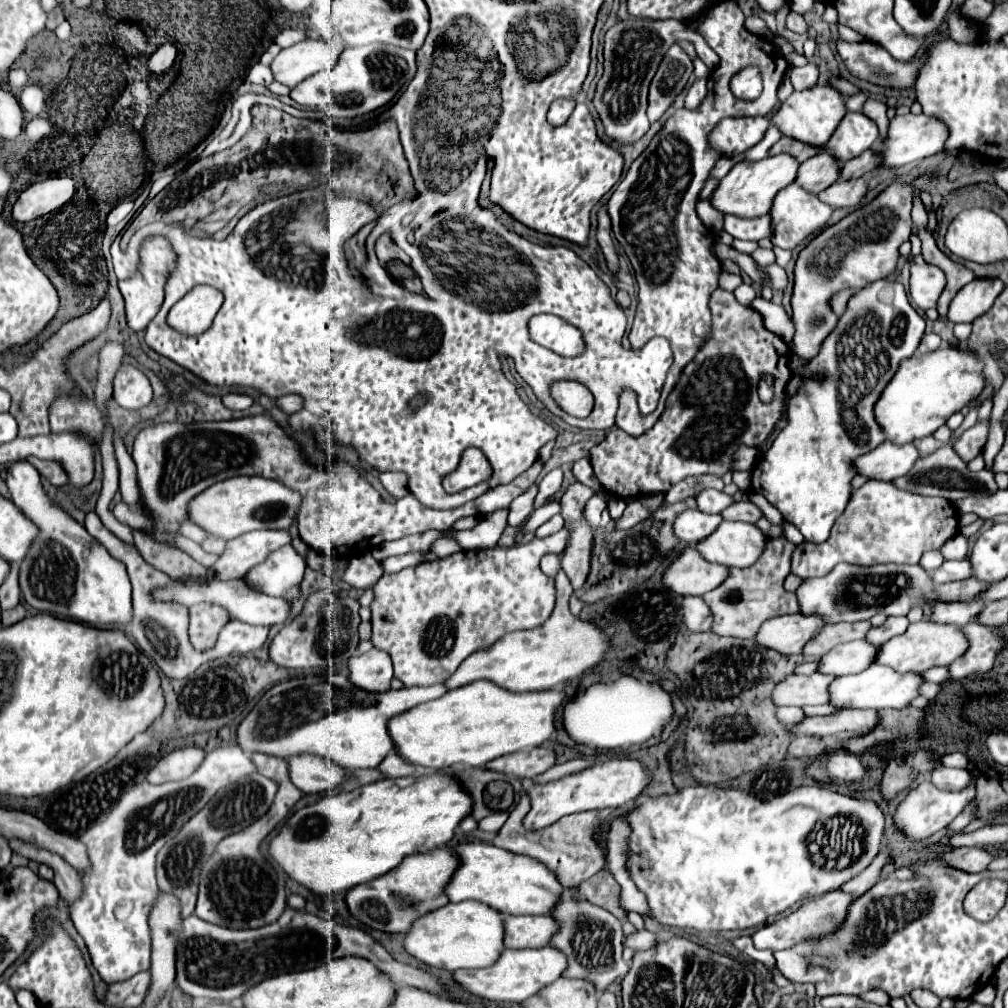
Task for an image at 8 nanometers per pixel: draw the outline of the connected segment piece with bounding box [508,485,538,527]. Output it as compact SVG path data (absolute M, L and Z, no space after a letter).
M532 485L528 491L524 491L520 497L516 497L510 505L510 513L508 513L508 525L516 527L520 525L528 515L530 515L530 509L534 505L534 497L538 493L538 487Z

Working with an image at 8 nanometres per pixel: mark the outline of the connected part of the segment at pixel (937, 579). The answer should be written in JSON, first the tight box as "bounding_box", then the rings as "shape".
{"bounding_box":[930,559,972,583],"shape":[[[962,559],[962,561],[944,561],[938,569],[930,573],[930,579],[934,579],[934,583],[950,583],[950,581],[968,579],[970,575],[972,575],[970,561]]]}

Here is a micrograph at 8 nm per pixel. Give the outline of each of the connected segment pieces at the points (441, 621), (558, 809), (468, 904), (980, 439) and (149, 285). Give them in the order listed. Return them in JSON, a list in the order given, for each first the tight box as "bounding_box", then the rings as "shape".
[{"bounding_box":[372,527,570,687],"shape":[[[564,527],[550,537],[532,539],[524,545],[520,543],[508,549],[492,547],[458,551],[444,559],[382,575],[380,581],[374,585],[376,599],[372,603],[372,643],[376,649],[390,653],[394,663],[394,677],[398,677],[406,687],[442,683],[476,649],[490,647],[494,641],[510,631],[534,629],[542,625],[554,609],[556,589],[554,581],[542,573],[538,563],[540,557],[546,553],[560,555],[566,549],[568,539],[570,529]]]},{"bounding_box":[524,759,650,829],"shape":[[[608,759],[602,763],[596,763],[584,771],[564,775],[562,779],[550,781],[550,783],[536,783],[534,779],[526,779],[524,793],[530,799],[530,811],[524,817],[526,829],[544,829],[558,821],[564,815],[578,813],[578,811],[590,811],[590,809],[618,809],[628,803],[632,803],[640,791],[648,785],[650,777],[644,773],[644,767],[640,761],[634,759]]]},{"bounding_box":[404,901,504,969],"shape":[[[460,901],[460,903],[446,903],[438,911],[430,911],[416,919],[406,933],[404,949],[414,959],[436,967],[436,969],[478,969],[490,967],[498,961],[500,953],[504,951],[502,945],[504,925],[502,915],[478,901]]]},{"bounding_box":[956,421,988,463],"shape":[[[988,421],[976,423],[972,429],[968,429],[966,433],[962,433],[962,437],[956,441],[956,453],[966,463],[972,461],[976,455],[980,455],[982,447],[986,443],[986,435],[988,435]]]},{"bounding_box":[118,237,174,331],"shape":[[[150,237],[146,239],[146,243],[142,245],[140,249],[140,271],[134,279],[126,279],[126,281],[120,281],[118,287],[120,287],[120,293],[126,301],[126,321],[128,321],[128,327],[132,331],[144,331],[148,327],[148,323],[152,321],[152,317],[158,313],[162,301],[164,301],[164,285],[166,285],[166,275],[170,271],[170,267],[174,267],[174,251],[170,247],[170,243],[160,237]]]}]

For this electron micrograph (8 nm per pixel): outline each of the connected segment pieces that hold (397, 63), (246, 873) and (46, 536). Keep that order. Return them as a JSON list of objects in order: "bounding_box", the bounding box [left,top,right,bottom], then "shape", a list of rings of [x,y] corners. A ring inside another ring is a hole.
[{"bounding_box":[290,45,416,119],"shape":[[[364,45],[364,47],[348,47],[340,53],[338,63],[328,69],[320,71],[318,75],[302,81],[296,89],[290,91],[290,97],[308,107],[320,109],[330,117],[336,119],[354,119],[364,113],[370,113],[384,103],[388,103],[416,73],[416,53],[410,49],[400,49],[394,45]],[[350,95],[350,105],[334,105],[334,97]]]},{"bounding_box":[196,753,304,929],"shape":[[[254,753],[252,755],[254,765],[258,767],[258,773],[264,777],[270,777],[278,781],[278,793],[270,807],[270,811],[254,821],[250,827],[242,829],[240,833],[228,835],[222,839],[214,851],[214,855],[202,865],[200,873],[200,893],[196,903],[196,915],[208,923],[230,927],[230,929],[256,929],[264,927],[268,923],[274,923],[282,911],[286,909],[286,875],[272,867],[262,853],[258,851],[260,841],[280,823],[288,817],[290,809],[304,797],[304,791],[294,787],[288,775],[288,761]]]},{"bounding_box":[6,461,132,629],"shape":[[[18,461],[8,467],[6,483],[14,505],[30,517],[40,531],[26,553],[26,559],[20,563],[20,589],[24,591],[26,603],[38,611],[62,619],[76,619],[98,629],[128,625],[132,619],[132,587],[126,565],[114,559],[106,547],[92,539],[90,533],[60,505],[54,505],[42,487],[40,473],[28,461]]]}]

